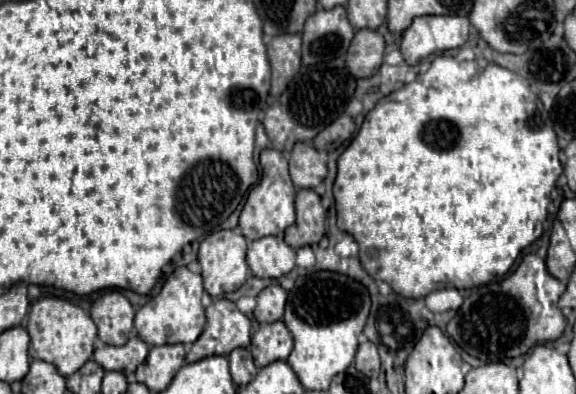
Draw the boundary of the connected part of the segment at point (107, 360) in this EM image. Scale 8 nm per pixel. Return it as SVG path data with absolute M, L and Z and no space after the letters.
M132 336L124 346L108 346L108 344L98 346L94 350L94 360L104 370L118 370L128 376L138 368L140 362L144 362L146 354L148 346L138 336Z

